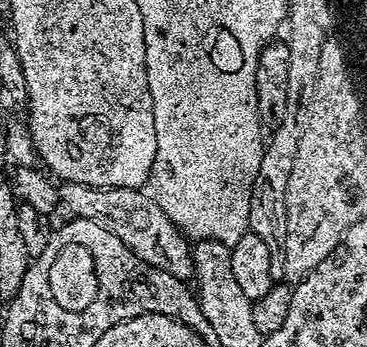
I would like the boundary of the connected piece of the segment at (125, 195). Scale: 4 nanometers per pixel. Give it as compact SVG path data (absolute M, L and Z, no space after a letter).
M66 183L61 186L60 201L63 206L66 204L71 209L74 217L95 221L112 231L112 235L119 237L144 263L162 269L168 275L184 282L193 278L194 254L187 234L173 225L149 192L141 188L101 189L96 186Z

